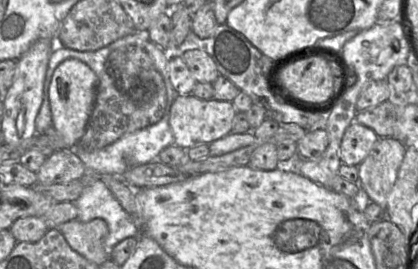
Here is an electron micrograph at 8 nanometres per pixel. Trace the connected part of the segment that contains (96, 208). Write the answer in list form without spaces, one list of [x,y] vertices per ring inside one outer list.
[[[83,178],[84,189],[73,203],[78,209],[76,220],[89,222],[100,218],[106,221],[109,234],[105,248],[109,252],[128,237],[139,237],[141,225],[126,212],[112,192],[99,178]]]

